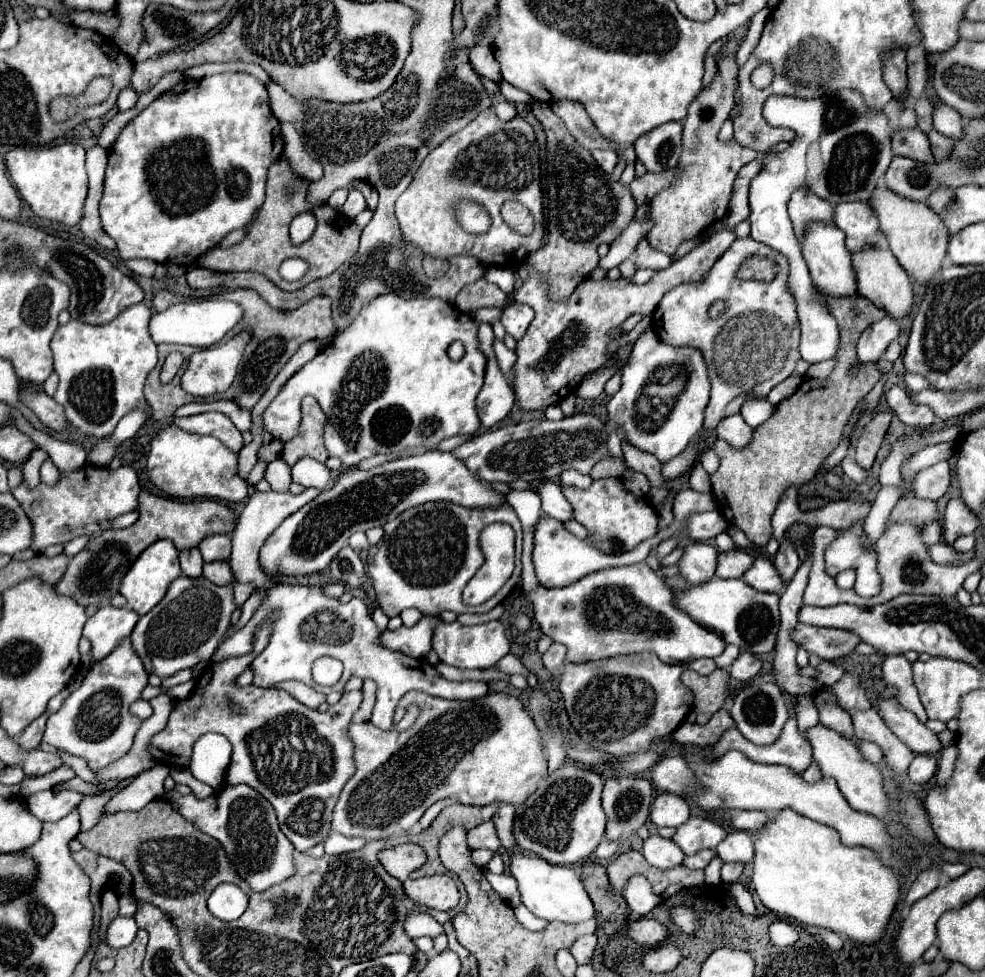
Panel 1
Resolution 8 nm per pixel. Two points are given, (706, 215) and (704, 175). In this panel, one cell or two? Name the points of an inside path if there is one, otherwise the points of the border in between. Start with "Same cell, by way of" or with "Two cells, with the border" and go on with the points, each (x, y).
Same cell, by way of (705, 195)

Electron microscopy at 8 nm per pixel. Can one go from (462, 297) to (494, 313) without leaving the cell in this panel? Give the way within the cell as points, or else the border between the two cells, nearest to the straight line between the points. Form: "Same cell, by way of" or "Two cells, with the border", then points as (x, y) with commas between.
Two cells, with the border (471, 315), (472, 313), (475, 313), (476, 310), (479, 310), (480, 308), (484, 307), (502, 308)

